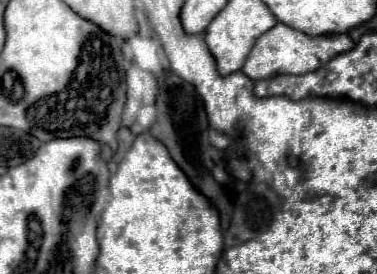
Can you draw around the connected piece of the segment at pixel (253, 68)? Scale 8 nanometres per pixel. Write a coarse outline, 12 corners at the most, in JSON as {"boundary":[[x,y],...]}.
{"boundary":[[283,23],[263,33],[243,73],[303,75],[353,49],[347,33],[309,37]]}

